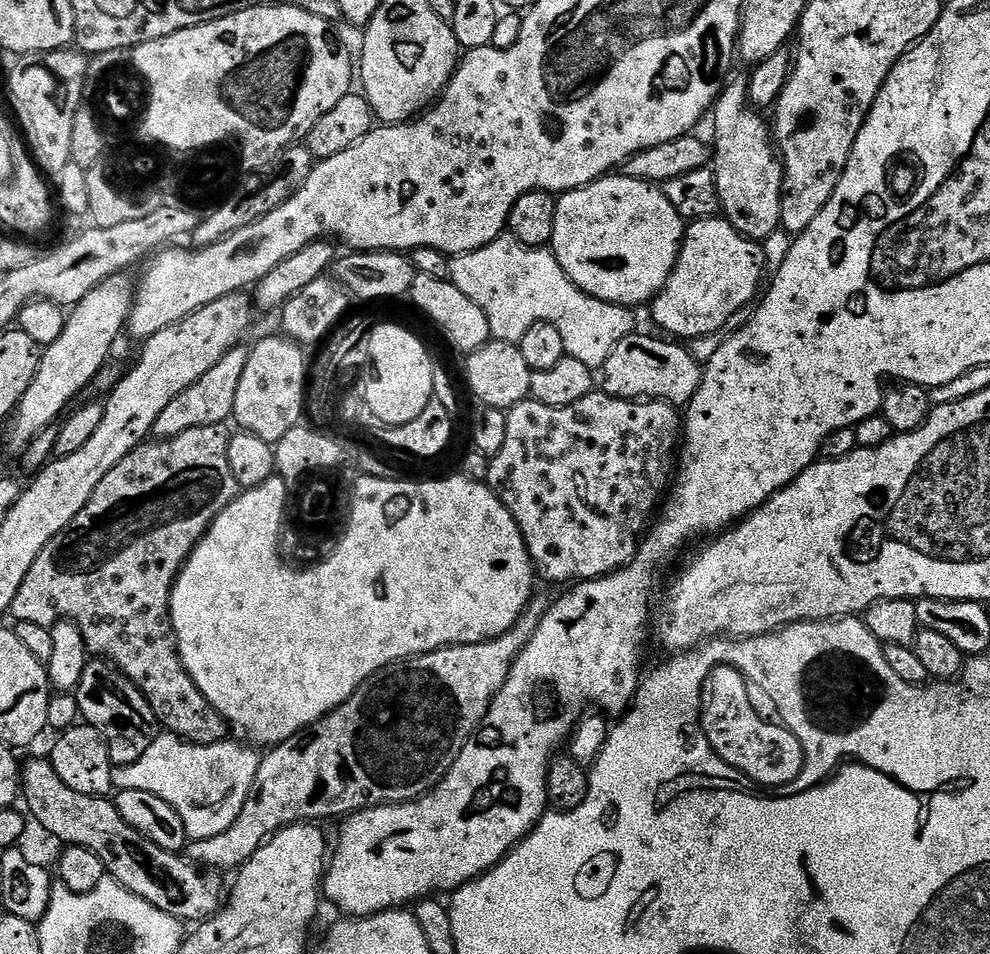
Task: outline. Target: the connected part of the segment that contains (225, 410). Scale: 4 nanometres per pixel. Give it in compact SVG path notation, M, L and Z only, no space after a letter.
M244 346L231 348L211 370L206 370L194 386L182 390L162 414L158 414L158 422L154 422L152 427L152 436L157 440L169 440L178 434L186 434L186 430L194 430L198 426L214 426L215 424L224 424L232 420L232 411L234 410L234 397L238 391L238 382L246 371L246 362L248 361L249 349Z

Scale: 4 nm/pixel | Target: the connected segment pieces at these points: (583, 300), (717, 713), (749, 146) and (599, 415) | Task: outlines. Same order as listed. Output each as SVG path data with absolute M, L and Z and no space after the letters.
M510 234L473 252L451 257L448 274L454 286L486 314L492 339L519 345L522 334L538 322L550 322L562 334L568 355L578 358L586 367L603 369L606 358L622 342L633 335L636 320L632 308L602 302L586 294L558 266L558 258L547 247L531 248Z
M715 667L703 686L700 722L711 748L731 768L736 768L761 787L789 784L801 773L804 751L798 738L783 725L766 722L757 714L748 694L750 686L734 667Z
M741 78L733 82L725 83L724 91L721 92L714 105L714 111L711 113L710 121L716 127L716 144L714 140L714 151L710 161L710 167L714 175L716 175L716 185L718 186L718 198L720 199L720 212L723 219L729 220L734 226L734 230L738 230L738 234L742 234L746 238L757 242L763 242L768 235L775 232L781 227L780 211L782 210L782 186L784 185L784 165L778 155L778 149L774 143L773 133L770 131L770 124L767 119L763 120L761 113L753 108L748 98L748 82L747 79Z
M594 390L586 394L586 398L578 398L574 406L542 406L542 402L531 398L523 400L513 408L507 409L506 442L498 454L488 461L488 488L510 510L514 522L518 522L518 530L522 530L522 538L526 542L526 550L532 559L532 566L537 577L540 576L550 583L567 585L569 582L581 580L597 580L599 576L609 576L619 568L625 568L650 527L666 493L670 488L670 481L674 476L674 469L678 464L678 445L682 440L682 416L673 405L665 404L663 400L619 400L607 396L602 390Z

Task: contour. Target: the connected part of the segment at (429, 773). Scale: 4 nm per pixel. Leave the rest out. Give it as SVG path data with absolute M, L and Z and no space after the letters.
M533 598L529 602L528 608L520 615L519 622L509 632L502 634L496 640L487 640L481 644L453 644L433 652L424 652L421 656L410 656L407 660L397 660L394 664L387 664L380 672L375 672L371 681L361 686L347 702L337 706L327 716L323 716L317 724L304 729L297 736L290 737L286 742L275 745L271 750L265 751L256 771L254 786L242 806L242 814L238 814L236 821L222 834L214 834L205 840L193 839L190 844L190 852L192 848L191 863L203 866L205 869L232 868L231 870L236 870L241 864L245 864L279 828L301 822L325 822L324 820L330 819L331 816L347 818L354 812L361 812L363 808L377 808L380 804L406 804L419 800L421 796L429 795L432 789L443 780L445 774L450 770L450 766L454 766L458 754L462 754L462 746L466 746L468 739L475 734L476 727L480 725L482 718L490 710L496 692L502 690L502 686L506 682L506 674L510 670L514 658L526 646L526 642L530 642L534 630L538 630L538 622L542 622L548 606L547 599Z

